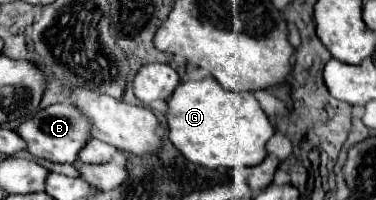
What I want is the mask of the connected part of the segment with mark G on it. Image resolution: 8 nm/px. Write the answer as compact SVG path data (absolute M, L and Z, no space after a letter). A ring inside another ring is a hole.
M214 77L180 83L168 99L168 137L172 145L192 163L216 167L252 167L266 157L266 141L274 135L268 115L252 93L226 91Z

